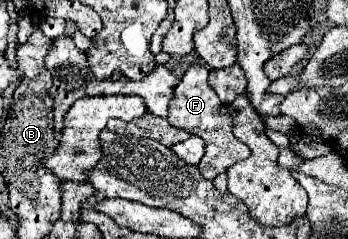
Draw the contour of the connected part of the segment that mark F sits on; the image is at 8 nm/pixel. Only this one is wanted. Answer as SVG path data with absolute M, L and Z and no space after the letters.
M193 64L183 74L181 82L175 86L175 98L169 104L167 120L173 126L181 126L181 128L189 130L191 134L197 134L199 138L205 140L205 156L199 162L199 172L203 174L203 178L215 180L217 174L227 172L227 168L233 166L235 162L249 158L249 148L233 136L231 114L229 114L227 106L219 100L219 96L207 84L207 76L209 76L209 70L203 64Z

